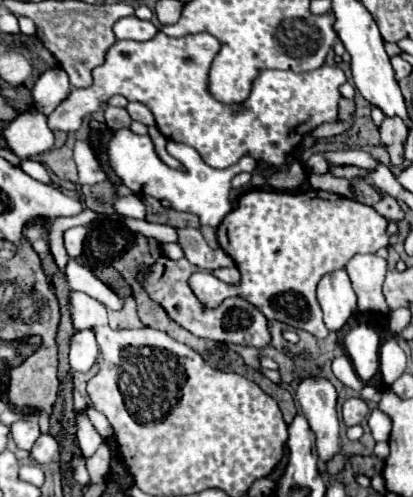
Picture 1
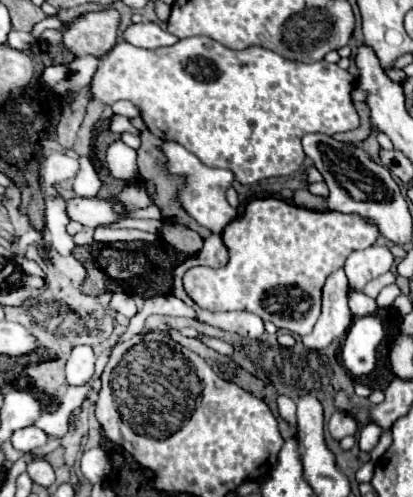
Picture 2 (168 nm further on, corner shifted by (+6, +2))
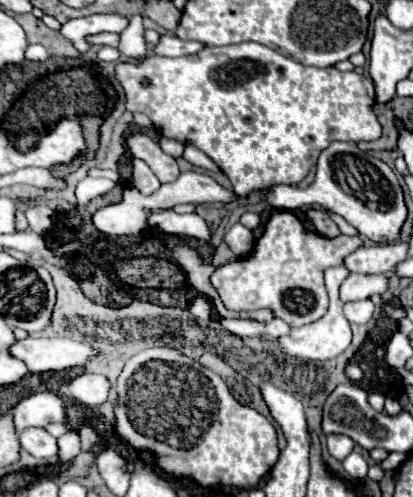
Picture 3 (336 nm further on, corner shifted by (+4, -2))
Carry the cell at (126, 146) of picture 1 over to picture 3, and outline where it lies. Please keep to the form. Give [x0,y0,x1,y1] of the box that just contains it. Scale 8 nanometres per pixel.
[184,144,218,172]

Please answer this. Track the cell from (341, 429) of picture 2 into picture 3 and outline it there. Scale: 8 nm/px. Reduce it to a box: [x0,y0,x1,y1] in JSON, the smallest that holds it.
[326,436,354,462]

